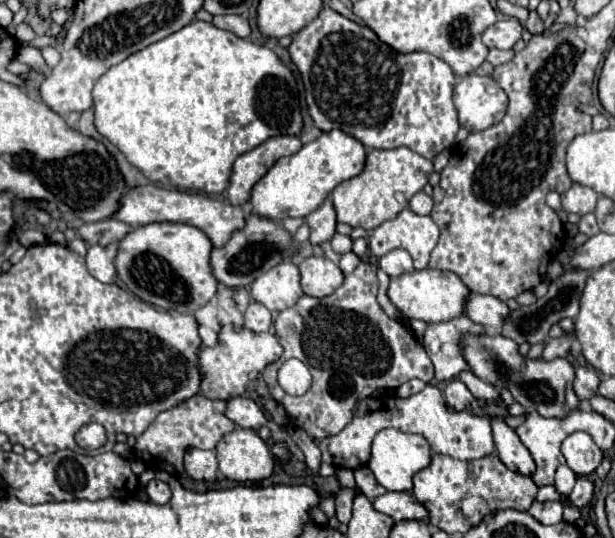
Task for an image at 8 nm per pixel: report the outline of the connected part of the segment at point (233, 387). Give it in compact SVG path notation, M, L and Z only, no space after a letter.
M224 324L218 332L216 346L200 346L198 364L200 364L200 394L210 400L230 400L246 392L248 382L252 382L270 362L276 362L282 354L282 348L274 334L270 332L252 332L248 328L234 328Z

